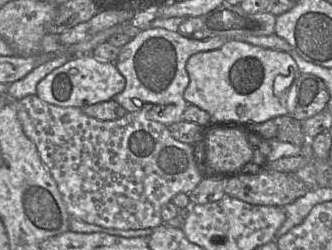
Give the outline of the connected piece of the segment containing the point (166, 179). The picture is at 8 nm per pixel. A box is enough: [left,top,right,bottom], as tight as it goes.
[16,95,204,230]

